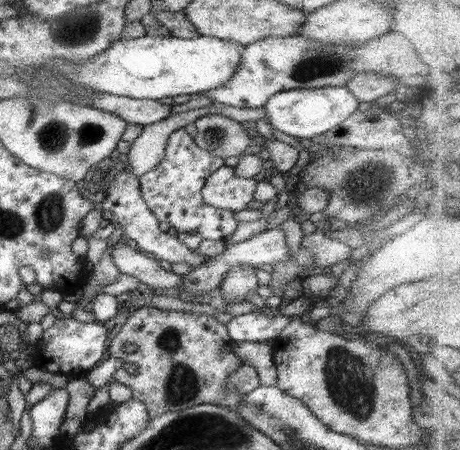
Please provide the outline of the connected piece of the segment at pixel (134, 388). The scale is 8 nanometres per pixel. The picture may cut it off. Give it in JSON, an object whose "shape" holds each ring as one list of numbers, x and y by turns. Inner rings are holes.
{"shape":[[144,306,137,308,129,315,120,328,118,334,115,334,115,337,111,338,111,342,109,342,108,356,118,358,123,363,135,364,137,371,130,375,123,367,117,367,112,374,113,380,127,386,131,390,130,398,142,402,150,417,159,416,164,412,177,412,182,408,201,403,225,406,226,408,230,404,238,407,242,396,226,394,226,381,228,376,242,365,242,362,237,355,231,352,233,341,228,336,226,325,219,323,209,315,159,310,152,306],[123,344,135,346,135,351,131,354,125,353]]}

